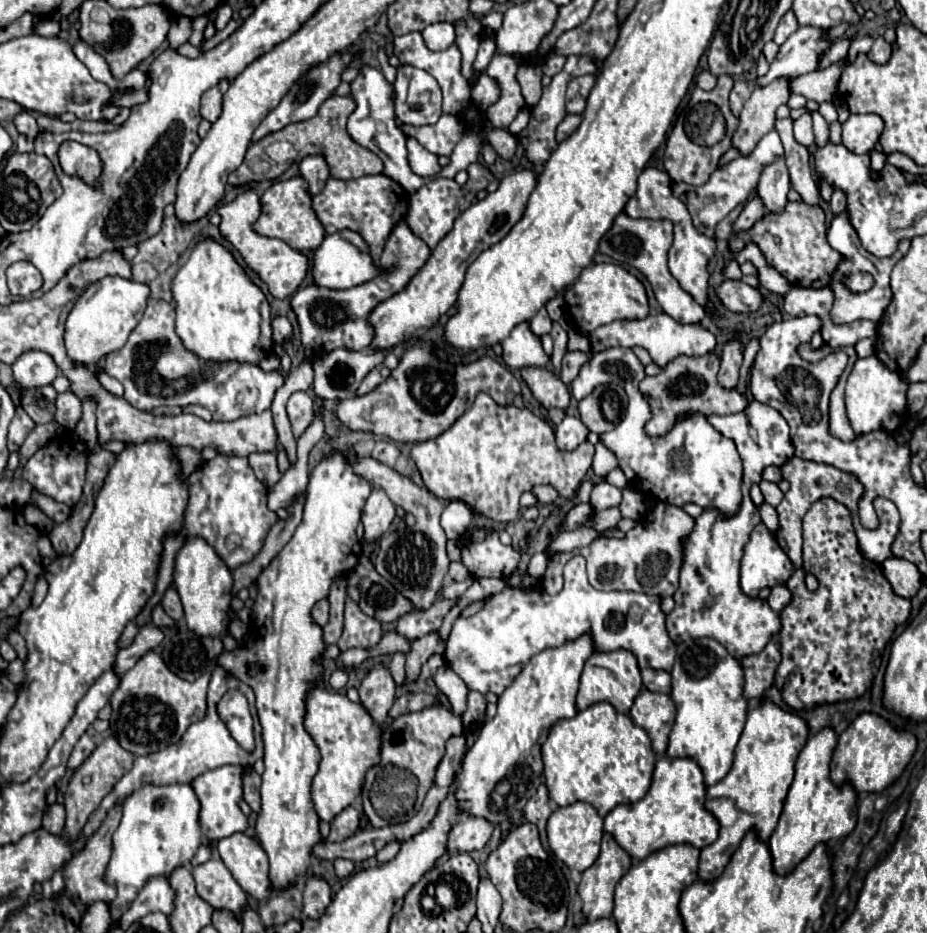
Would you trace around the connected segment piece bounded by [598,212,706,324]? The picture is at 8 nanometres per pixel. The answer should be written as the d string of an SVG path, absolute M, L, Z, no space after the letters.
M620 212L618 218L614 220L612 228L602 236L600 244L598 244L598 250L614 260L624 260L628 262L632 268L640 270L646 280L650 282L652 290L654 290L654 296L658 300L658 304L662 306L662 310L672 316L674 320L678 322L700 322L706 312L700 304L694 302L694 298L684 292L680 288L680 284L674 280L674 276L670 274L668 270L668 248L672 244L672 222L666 222L666 220L634 220L630 218L628 214Z

